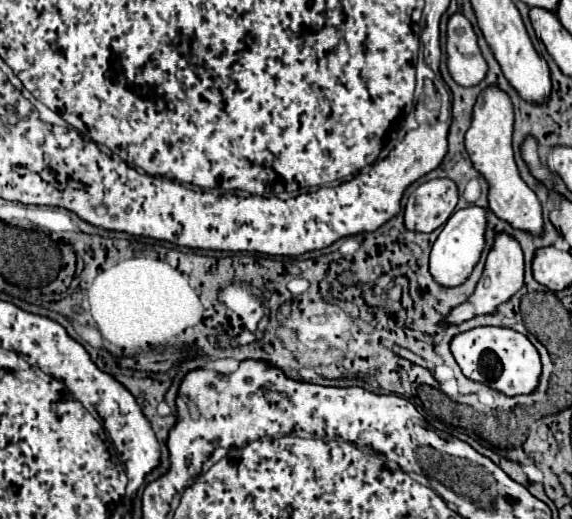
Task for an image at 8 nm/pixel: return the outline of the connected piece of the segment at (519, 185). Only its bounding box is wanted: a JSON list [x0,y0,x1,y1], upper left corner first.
[465,85,543,235]

